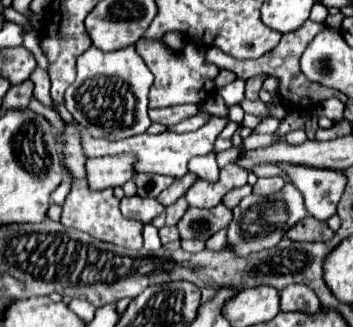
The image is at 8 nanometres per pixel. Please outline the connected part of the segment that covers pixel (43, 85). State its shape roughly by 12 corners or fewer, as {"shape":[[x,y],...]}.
{"shape":[[36,68],[30,74],[34,96],[52,106],[48,72]]}

